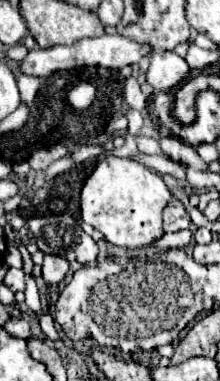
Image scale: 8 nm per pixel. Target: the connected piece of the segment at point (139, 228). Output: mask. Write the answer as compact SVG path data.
M104 156L86 178L80 192L80 216L120 248L144 248L164 234L162 210L170 200L162 176L130 158Z

